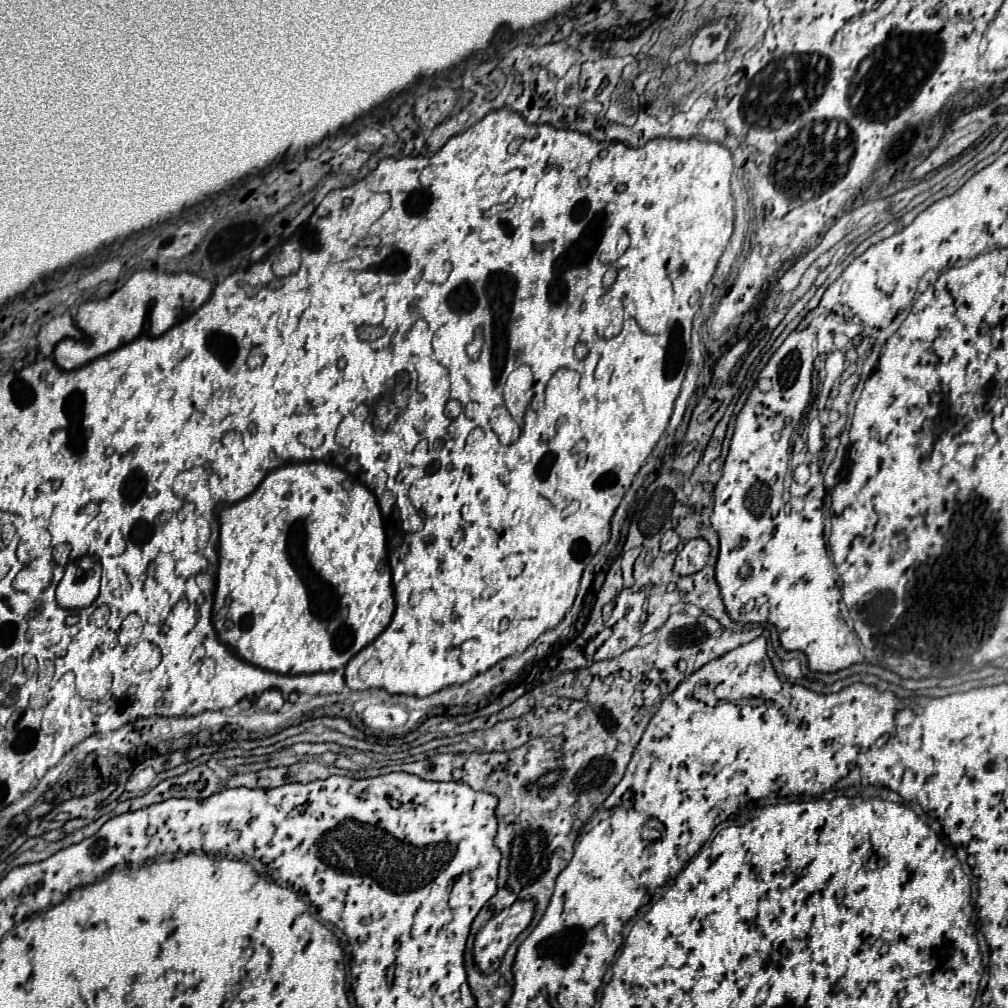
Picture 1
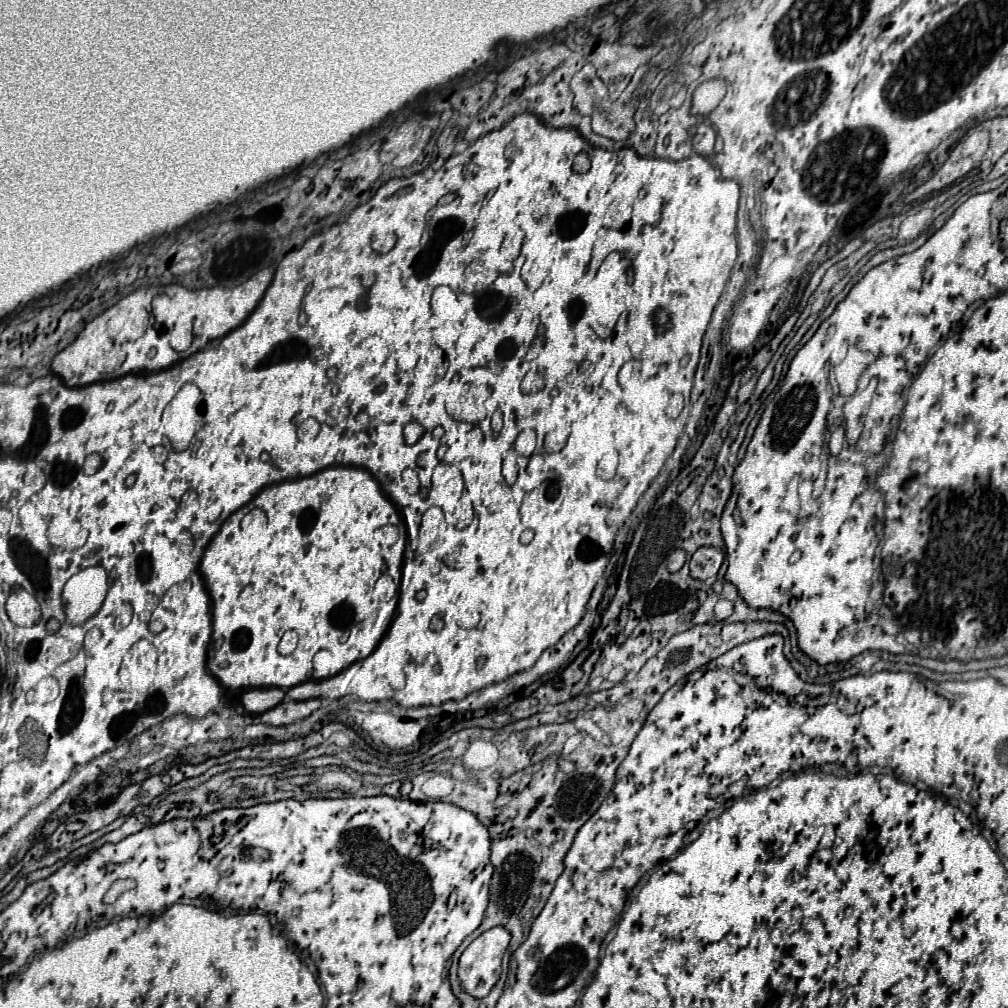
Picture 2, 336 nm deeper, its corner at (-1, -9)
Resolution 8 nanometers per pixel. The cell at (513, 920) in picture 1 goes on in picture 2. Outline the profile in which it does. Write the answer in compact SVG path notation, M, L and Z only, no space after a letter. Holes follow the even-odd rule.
M492 927L474 939L460 957L462 989L472 997L486 997L500 979L500 963L510 943L506 927Z

